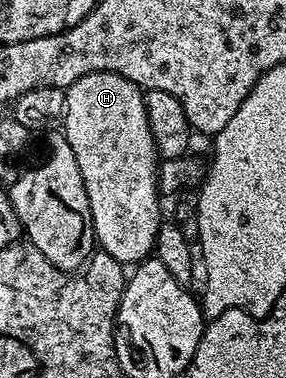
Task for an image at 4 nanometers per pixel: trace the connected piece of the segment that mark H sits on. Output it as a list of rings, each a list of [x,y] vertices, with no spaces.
[[[107,70],[80,76],[65,91],[64,133],[84,176],[97,245],[123,264],[144,262],[155,253],[164,215],[158,207],[160,159],[148,128],[143,91]]]

